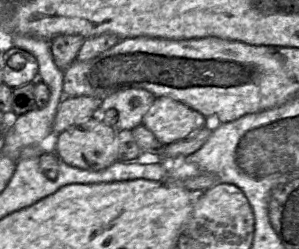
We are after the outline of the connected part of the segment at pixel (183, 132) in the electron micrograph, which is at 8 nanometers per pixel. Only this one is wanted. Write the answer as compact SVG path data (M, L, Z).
M156 97L142 124L164 145L185 138L207 123L206 117L171 97Z

